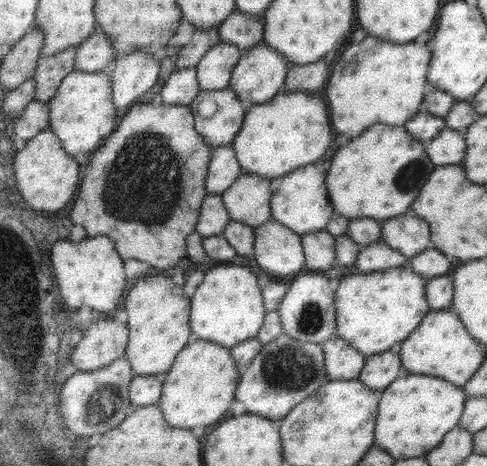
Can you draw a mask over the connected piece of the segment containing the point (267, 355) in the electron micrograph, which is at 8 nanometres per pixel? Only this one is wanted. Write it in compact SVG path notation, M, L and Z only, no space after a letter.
M284 333L263 345L261 352L246 367L238 382L235 401L244 404L246 413L272 421L284 419L299 402L329 382L322 346L299 341Z

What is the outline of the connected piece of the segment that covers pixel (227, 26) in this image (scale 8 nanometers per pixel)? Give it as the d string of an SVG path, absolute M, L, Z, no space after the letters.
M235 11L224 19L219 27L222 43L230 43L240 50L248 50L262 44L264 23L262 18L250 18Z

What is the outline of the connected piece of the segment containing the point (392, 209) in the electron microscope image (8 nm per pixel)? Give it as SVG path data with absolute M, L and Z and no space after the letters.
M373 124L334 154L325 185L334 212L353 218L377 221L404 215L420 188L435 169L426 155L426 143L415 139L404 127Z

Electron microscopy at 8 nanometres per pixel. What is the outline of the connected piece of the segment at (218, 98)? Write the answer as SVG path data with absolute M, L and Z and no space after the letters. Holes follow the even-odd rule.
M228 88L213 91L201 90L189 107L194 113L195 129L212 149L231 144L242 128L247 111L238 95ZM204 99L212 99L216 102L217 110L210 118L203 118L197 114L197 105Z

